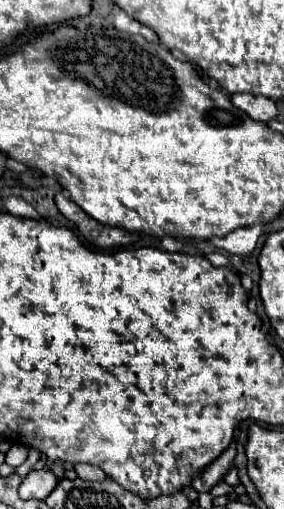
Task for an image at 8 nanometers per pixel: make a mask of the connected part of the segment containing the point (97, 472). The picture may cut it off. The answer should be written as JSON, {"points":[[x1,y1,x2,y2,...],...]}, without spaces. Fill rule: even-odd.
{"points":[[85,463,83,465,75,465,75,471,85,481,105,481,107,479,107,475,95,465,85,465]]}

